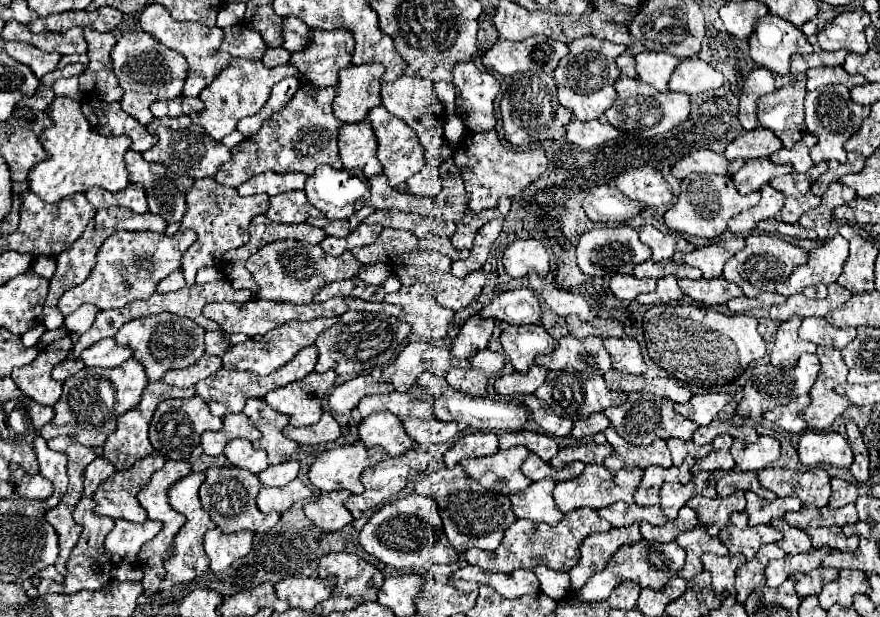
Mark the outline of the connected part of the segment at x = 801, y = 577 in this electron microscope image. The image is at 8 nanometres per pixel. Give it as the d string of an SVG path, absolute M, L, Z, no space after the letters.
M820 567L809 573L796 572L791 577L795 581L795 588L799 596L805 598L807 595L819 595L825 584L838 579L839 572L835 569Z

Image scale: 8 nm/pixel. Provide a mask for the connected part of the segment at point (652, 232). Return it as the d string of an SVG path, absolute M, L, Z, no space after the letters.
M645 225L639 229L639 239L653 251L653 261L665 261L671 259L677 247L677 235L675 233L661 233L653 225Z

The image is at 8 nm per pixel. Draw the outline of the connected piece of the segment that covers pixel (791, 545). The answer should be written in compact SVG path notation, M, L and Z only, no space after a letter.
M777 519L777 523L773 523L773 527L783 533L783 539L777 545L785 553L795 555L795 553L807 553L811 549L811 539L809 539L809 535L805 531L789 527L783 519Z

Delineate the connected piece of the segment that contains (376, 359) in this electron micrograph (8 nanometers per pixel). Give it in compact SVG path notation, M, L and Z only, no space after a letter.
M347 311L339 317L339 321L331 329L327 329L317 337L315 345L319 351L319 361L315 365L315 371L323 373L327 369L335 369L337 375L351 377L373 373L375 369L383 371L401 353L401 347L405 347L409 333L411 333L409 323L403 323L397 317L385 313Z

